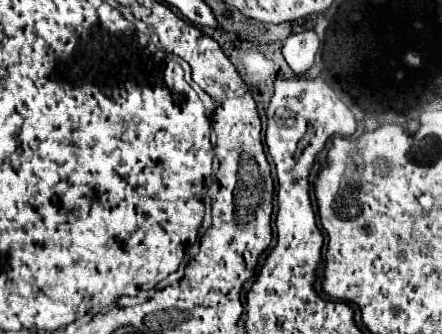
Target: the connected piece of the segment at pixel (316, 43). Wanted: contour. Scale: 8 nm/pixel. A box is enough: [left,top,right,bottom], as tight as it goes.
[282,30,320,76]

